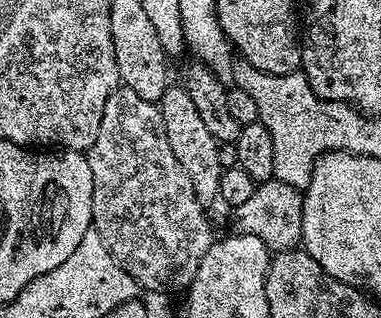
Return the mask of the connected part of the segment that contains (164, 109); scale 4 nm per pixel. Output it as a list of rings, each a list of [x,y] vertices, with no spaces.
[[[183,85],[168,86],[158,106],[166,121],[166,137],[170,140],[170,149],[174,149],[174,157],[178,157],[178,165],[182,165],[182,169],[190,177],[190,185],[194,185],[194,193],[198,201],[205,205],[211,205],[212,202],[215,204],[218,199],[218,181],[222,170],[221,144],[206,129],[197,107],[190,99],[190,93]]]

